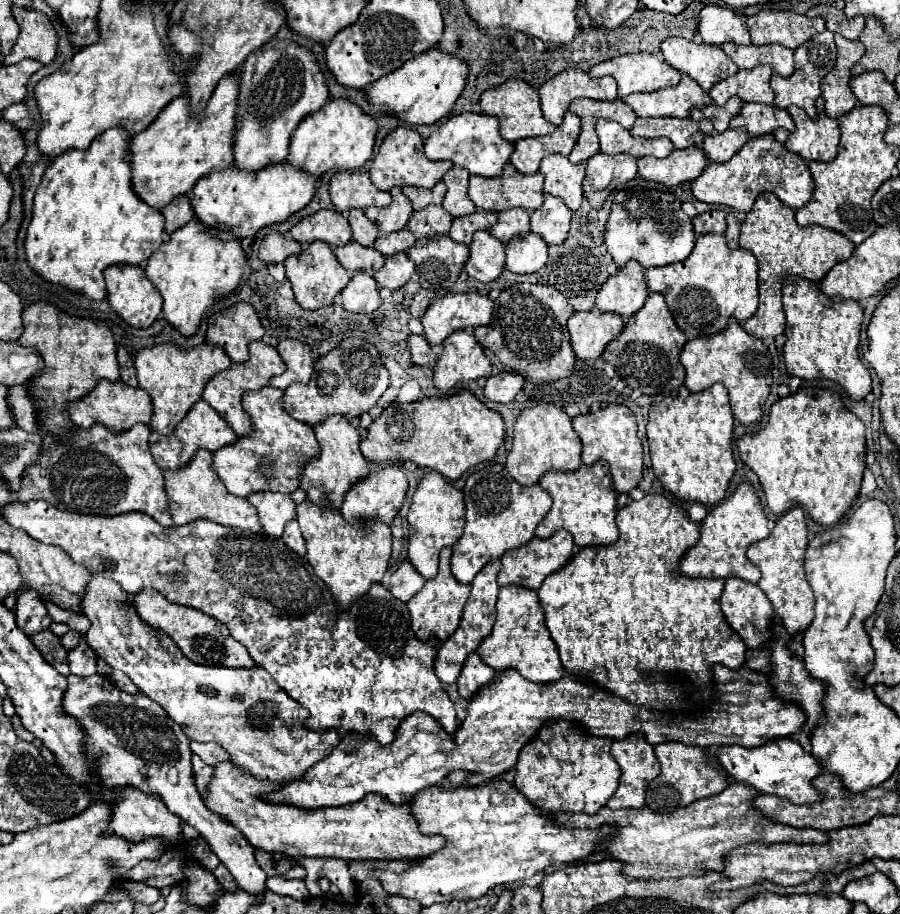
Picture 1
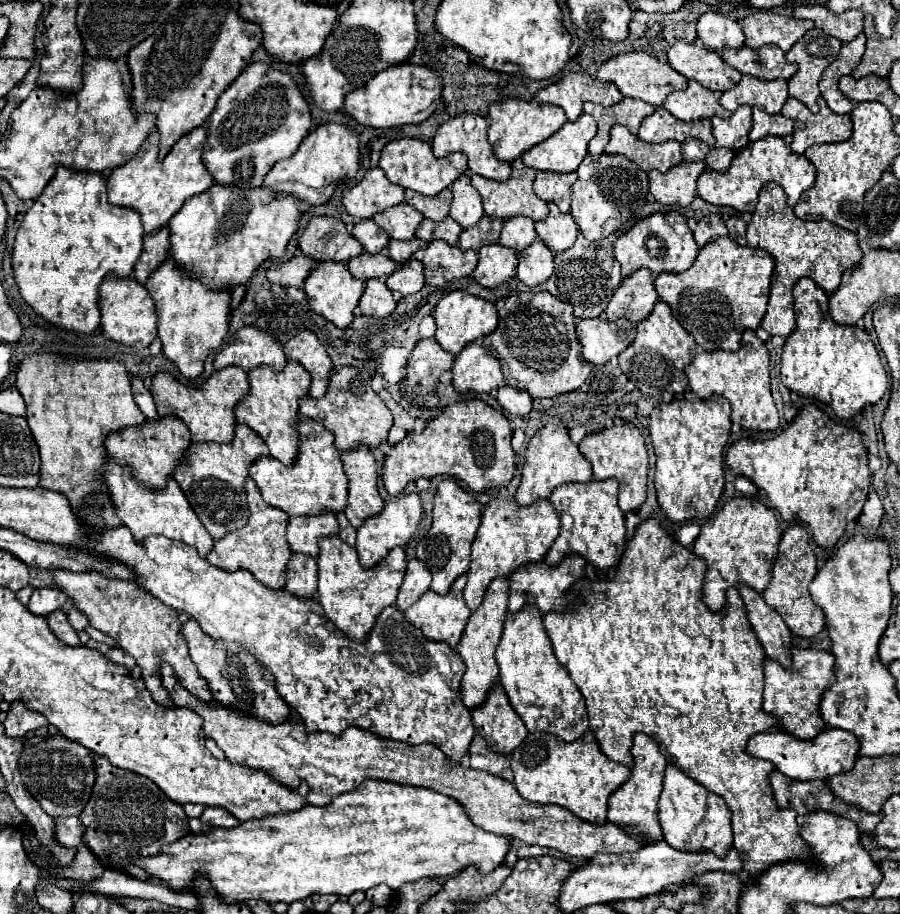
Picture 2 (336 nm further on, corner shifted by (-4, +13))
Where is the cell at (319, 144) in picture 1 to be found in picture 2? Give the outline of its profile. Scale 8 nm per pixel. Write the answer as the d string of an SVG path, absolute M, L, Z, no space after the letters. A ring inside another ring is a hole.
M326 123L310 131L292 157L278 161L270 169L270 173L264 179L264 187L272 189L274 193L296 195L298 199L310 205L322 205L332 197L336 185L340 181L354 179L358 169L360 169L360 135L348 125Z

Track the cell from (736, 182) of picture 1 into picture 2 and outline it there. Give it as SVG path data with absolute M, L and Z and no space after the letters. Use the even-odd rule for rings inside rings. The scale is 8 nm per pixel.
M764 137L756 143L748 143L744 149L740 149L736 153L736 157L732 159L732 165L724 173L706 169L698 177L698 195L712 205L724 205L724 207L732 207L736 211L752 213L756 207L756 201L758 201L758 191L768 181L780 183L782 189L786 191L788 203L794 207L798 197L814 185L816 167L804 155L792 153L790 147L780 137Z

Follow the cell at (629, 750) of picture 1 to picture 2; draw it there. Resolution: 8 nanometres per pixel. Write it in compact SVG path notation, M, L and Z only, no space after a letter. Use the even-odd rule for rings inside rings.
M644 733L634 735L634 745L630 753L632 753L632 775L628 781L620 785L620 789L616 789L610 795L608 821L632 831L634 837L644 837L644 841L654 843L662 839L662 829L658 823L658 797L662 791L662 777L668 761L660 753L658 743Z

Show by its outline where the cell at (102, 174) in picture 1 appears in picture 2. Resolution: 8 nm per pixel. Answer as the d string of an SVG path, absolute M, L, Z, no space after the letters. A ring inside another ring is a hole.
M58 165L56 175L48 181L42 195L28 209L16 233L12 253L14 277L24 301L38 315L42 315L56 327L88 335L100 327L98 299L102 279L108 275L108 271L114 271L122 277L132 275L136 259L142 253L142 239L144 227L140 221L140 213L130 207L118 207L108 203L106 177L102 173L74 171L64 165Z

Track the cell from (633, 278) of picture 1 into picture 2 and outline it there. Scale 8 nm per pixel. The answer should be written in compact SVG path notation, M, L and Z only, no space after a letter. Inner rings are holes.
M638 269L630 277L626 277L614 291L612 299L608 301L606 315L610 321L626 317L632 323L638 323L648 317L648 313L652 313L656 301L658 295L654 289L652 273L648 269Z

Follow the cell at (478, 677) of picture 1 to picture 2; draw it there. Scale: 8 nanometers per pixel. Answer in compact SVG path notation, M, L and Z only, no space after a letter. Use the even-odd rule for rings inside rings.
M500 683L488 691L488 697L482 705L472 709L472 721L476 731L488 739L492 749L504 755L510 755L512 749L516 749L528 735L524 721L512 709Z

